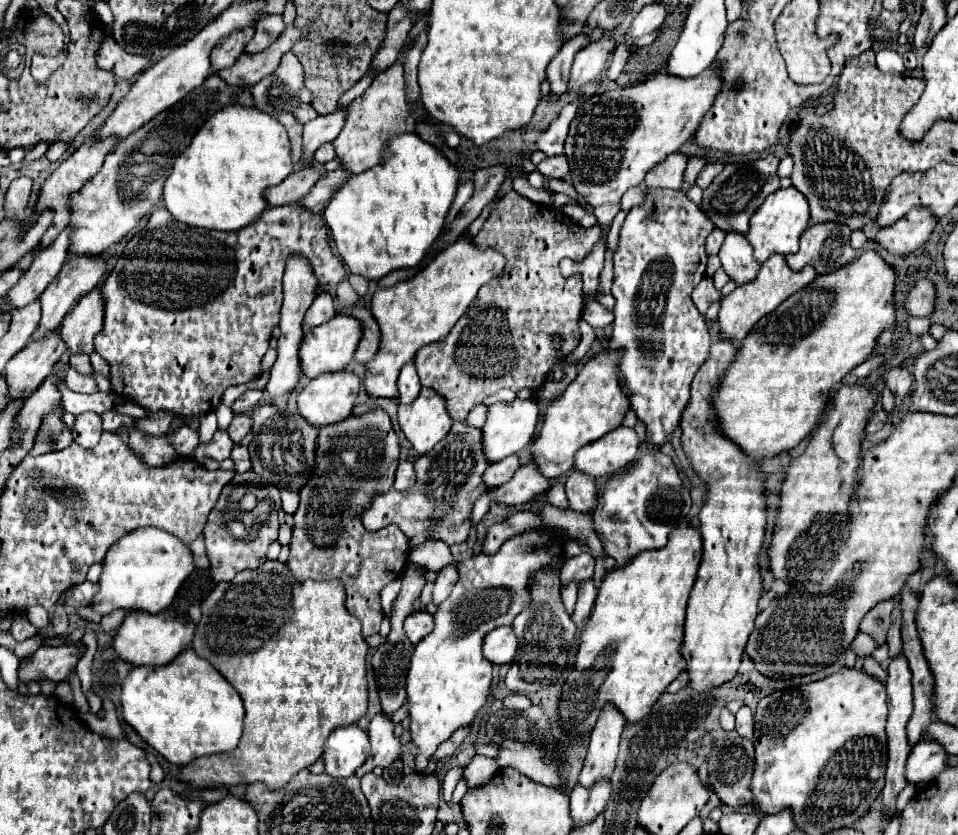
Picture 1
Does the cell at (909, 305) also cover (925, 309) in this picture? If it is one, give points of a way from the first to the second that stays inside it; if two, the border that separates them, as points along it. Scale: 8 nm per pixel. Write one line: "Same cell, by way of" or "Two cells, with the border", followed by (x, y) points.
Same cell, by way of (917, 305)

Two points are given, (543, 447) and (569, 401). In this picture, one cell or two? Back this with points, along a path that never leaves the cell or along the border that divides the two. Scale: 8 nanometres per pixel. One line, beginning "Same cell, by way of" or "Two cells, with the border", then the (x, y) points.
Same cell, by way of (551, 423)

